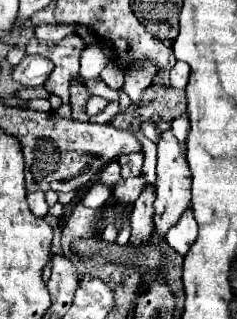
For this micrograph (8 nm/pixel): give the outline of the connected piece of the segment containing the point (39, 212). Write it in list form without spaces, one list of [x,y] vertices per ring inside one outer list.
[[[30,192],[30,194],[26,196],[26,200],[28,200],[28,206],[30,206],[30,210],[32,210],[34,216],[44,218],[44,216],[48,214],[48,204],[46,204],[46,200],[44,200],[44,194]]]

